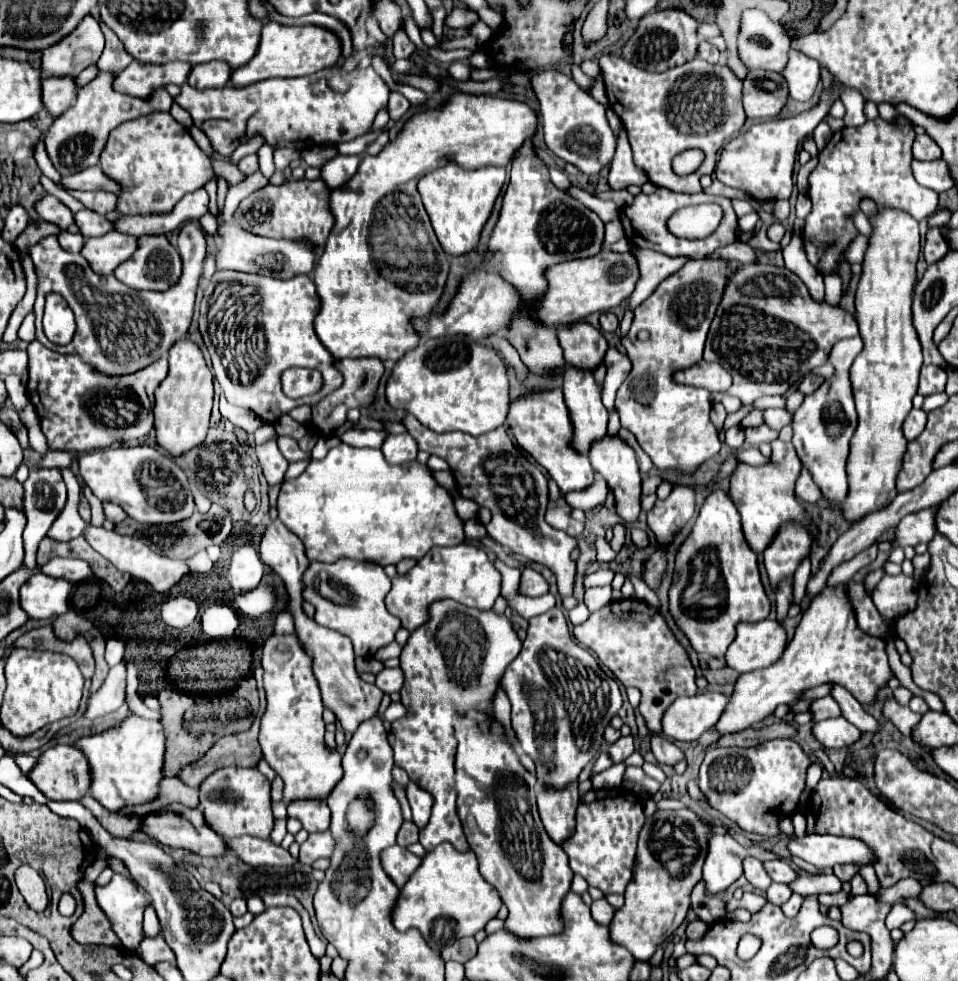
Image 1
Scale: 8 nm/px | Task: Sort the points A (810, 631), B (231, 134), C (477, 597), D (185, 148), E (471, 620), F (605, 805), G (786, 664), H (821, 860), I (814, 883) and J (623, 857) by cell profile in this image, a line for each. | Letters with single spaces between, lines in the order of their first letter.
A G
B
C
D
E
F J
H
I

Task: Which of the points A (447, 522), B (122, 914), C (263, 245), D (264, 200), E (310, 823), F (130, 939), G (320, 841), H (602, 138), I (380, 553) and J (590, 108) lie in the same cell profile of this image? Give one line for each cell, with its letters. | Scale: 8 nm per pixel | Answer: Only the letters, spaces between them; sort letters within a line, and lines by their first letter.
A I
B F
C
D
E
G
H J

